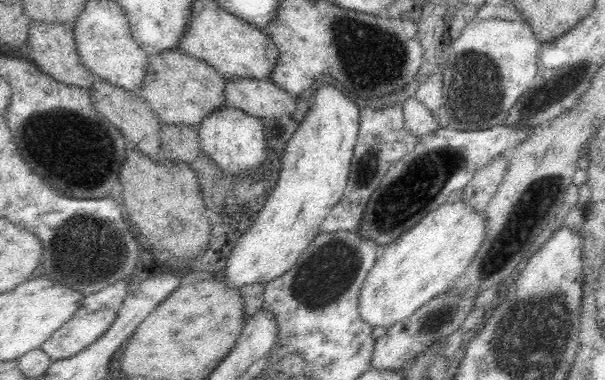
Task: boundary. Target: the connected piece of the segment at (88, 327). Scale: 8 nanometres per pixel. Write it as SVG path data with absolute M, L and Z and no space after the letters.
M103 308L82 316L74 314L56 332L52 332L38 349L53 361L70 358L100 338L116 316L117 311L113 308Z

